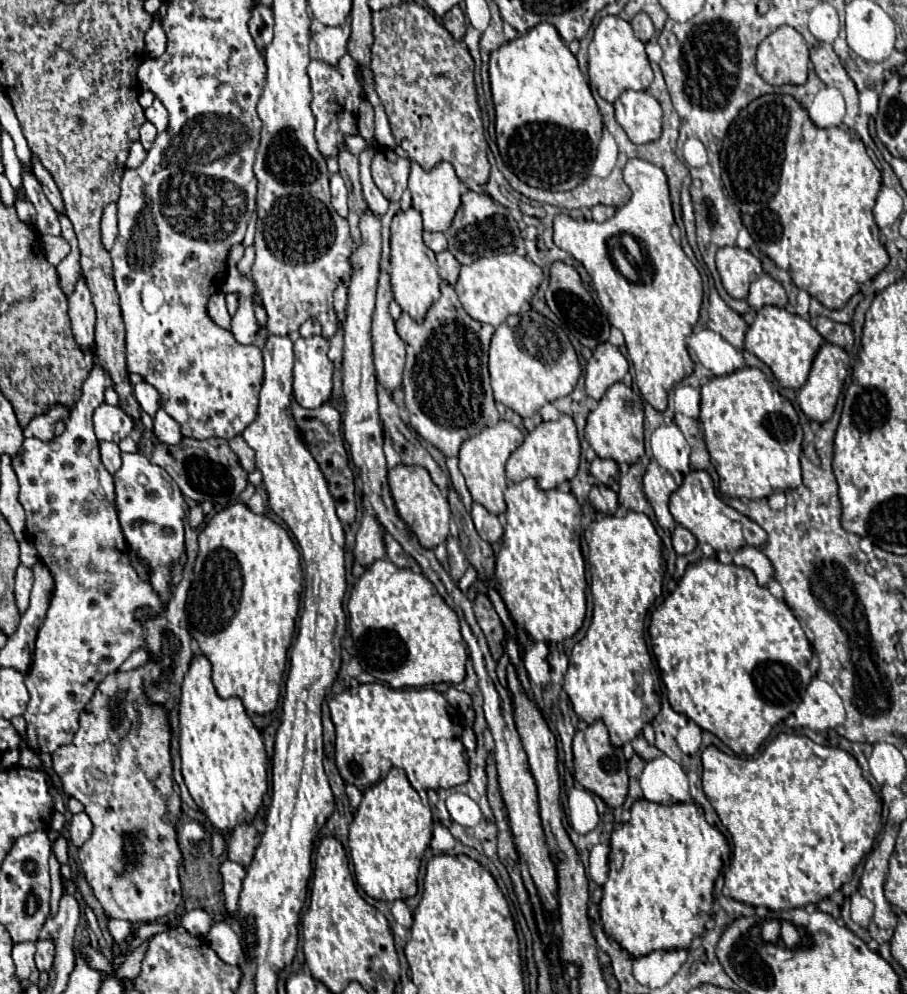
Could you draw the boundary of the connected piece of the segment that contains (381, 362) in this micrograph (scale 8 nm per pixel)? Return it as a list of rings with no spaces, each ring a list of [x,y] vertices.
[[[380,271],[380,281],[376,292],[376,306],[372,317],[372,347],[374,347],[374,365],[376,377],[388,393],[394,393],[402,387],[404,371],[404,343],[396,333],[396,327],[388,315],[388,303],[392,299],[390,277],[386,271]]]

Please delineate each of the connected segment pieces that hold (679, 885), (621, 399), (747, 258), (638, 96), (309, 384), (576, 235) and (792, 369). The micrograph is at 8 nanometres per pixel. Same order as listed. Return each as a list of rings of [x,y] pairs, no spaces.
[[[640,799],[630,809],[630,825],[622,825],[610,839],[610,873],[604,883],[600,917],[610,939],[618,941],[630,957],[642,957],[652,951],[690,949],[692,939],[702,937],[706,921],[712,915],[714,881],[724,867],[722,853],[730,853],[724,835],[710,827],[694,803],[660,805]]]
[[[614,383],[602,401],[596,405],[596,409],[588,415],[586,425],[586,441],[596,451],[600,459],[612,459],[618,465],[626,463],[632,465],[644,455],[644,429],[642,429],[642,399],[622,383]]]
[[[722,247],[716,253],[716,269],[726,293],[734,299],[746,299],[748,287],[764,271],[760,261],[740,247]]]
[[[624,91],[616,103],[616,121],[636,145],[650,143],[662,133],[662,109],[648,91]]]
[[[322,335],[294,341],[293,395],[306,409],[316,409],[332,395],[334,365],[328,359],[330,341]]]
[[[630,159],[624,167],[624,183],[630,187],[632,197],[626,205],[616,209],[616,215],[604,223],[594,223],[586,219],[572,219],[566,215],[556,215],[554,219],[554,243],[568,251],[574,259],[578,259],[584,269],[588,271],[594,289],[598,293],[598,299],[602,303],[602,309],[606,311],[612,327],[620,329],[626,339],[626,351],[634,365],[636,373],[636,385],[642,393],[642,397],[656,409],[666,409],[668,391],[692,375],[694,363],[688,355],[686,339],[692,333],[698,311],[702,303],[702,279],[698,269],[692,265],[692,261],[684,255],[678,241],[672,237],[672,205],[670,205],[670,193],[666,175],[660,167],[642,161],[642,159]]]
[[[762,307],[756,315],[756,321],[750,325],[746,333],[746,351],[754,353],[760,361],[764,361],[772,369],[774,377],[782,387],[794,391],[798,391],[806,383],[812,361],[822,343],[824,339],[810,325],[808,319],[788,313],[780,307]]]

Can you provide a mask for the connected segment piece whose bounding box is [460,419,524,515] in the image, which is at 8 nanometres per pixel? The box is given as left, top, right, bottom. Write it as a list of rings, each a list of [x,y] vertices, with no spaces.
[[[502,419],[496,425],[486,427],[472,439],[466,439],[460,447],[460,471],[466,479],[470,495],[474,499],[474,503],[480,503],[492,515],[506,513],[506,503],[504,503],[506,469],[504,467],[506,467],[506,461],[512,455],[512,451],[516,451],[522,441],[524,441],[524,433],[516,425]]]

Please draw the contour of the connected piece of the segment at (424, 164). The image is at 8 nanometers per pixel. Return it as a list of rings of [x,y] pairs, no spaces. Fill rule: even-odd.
[[[416,3],[374,11],[372,25],[372,73],[376,93],[386,109],[392,135],[406,151],[408,161],[418,163],[424,171],[448,161],[462,183],[466,183],[468,177],[478,185],[488,183],[488,143],[484,139],[476,99],[474,61],[468,49],[456,41],[428,9]]]

